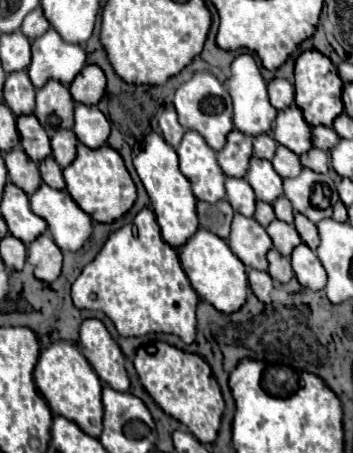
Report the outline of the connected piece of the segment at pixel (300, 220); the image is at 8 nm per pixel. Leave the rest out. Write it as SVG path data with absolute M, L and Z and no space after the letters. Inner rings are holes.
M296 213L296 221L294 221L294 225L296 225L296 231L300 233L302 241L314 251L314 249L318 247L318 243L320 243L316 225L314 225L310 219L306 219L304 215L300 215L300 213Z

